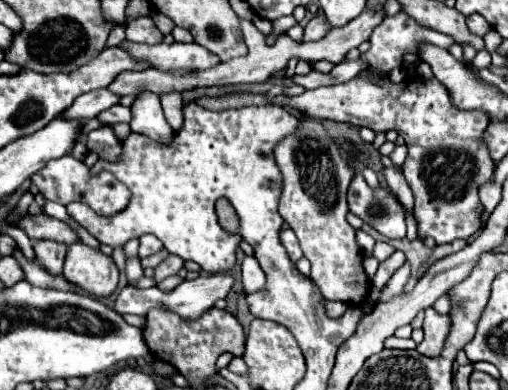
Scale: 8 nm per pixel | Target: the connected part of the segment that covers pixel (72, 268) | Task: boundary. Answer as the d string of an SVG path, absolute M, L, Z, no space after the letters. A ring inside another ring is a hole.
M82 242L70 244L66 262L64 262L64 276L84 288L94 298L106 298L118 288L118 268L112 256L90 248Z

